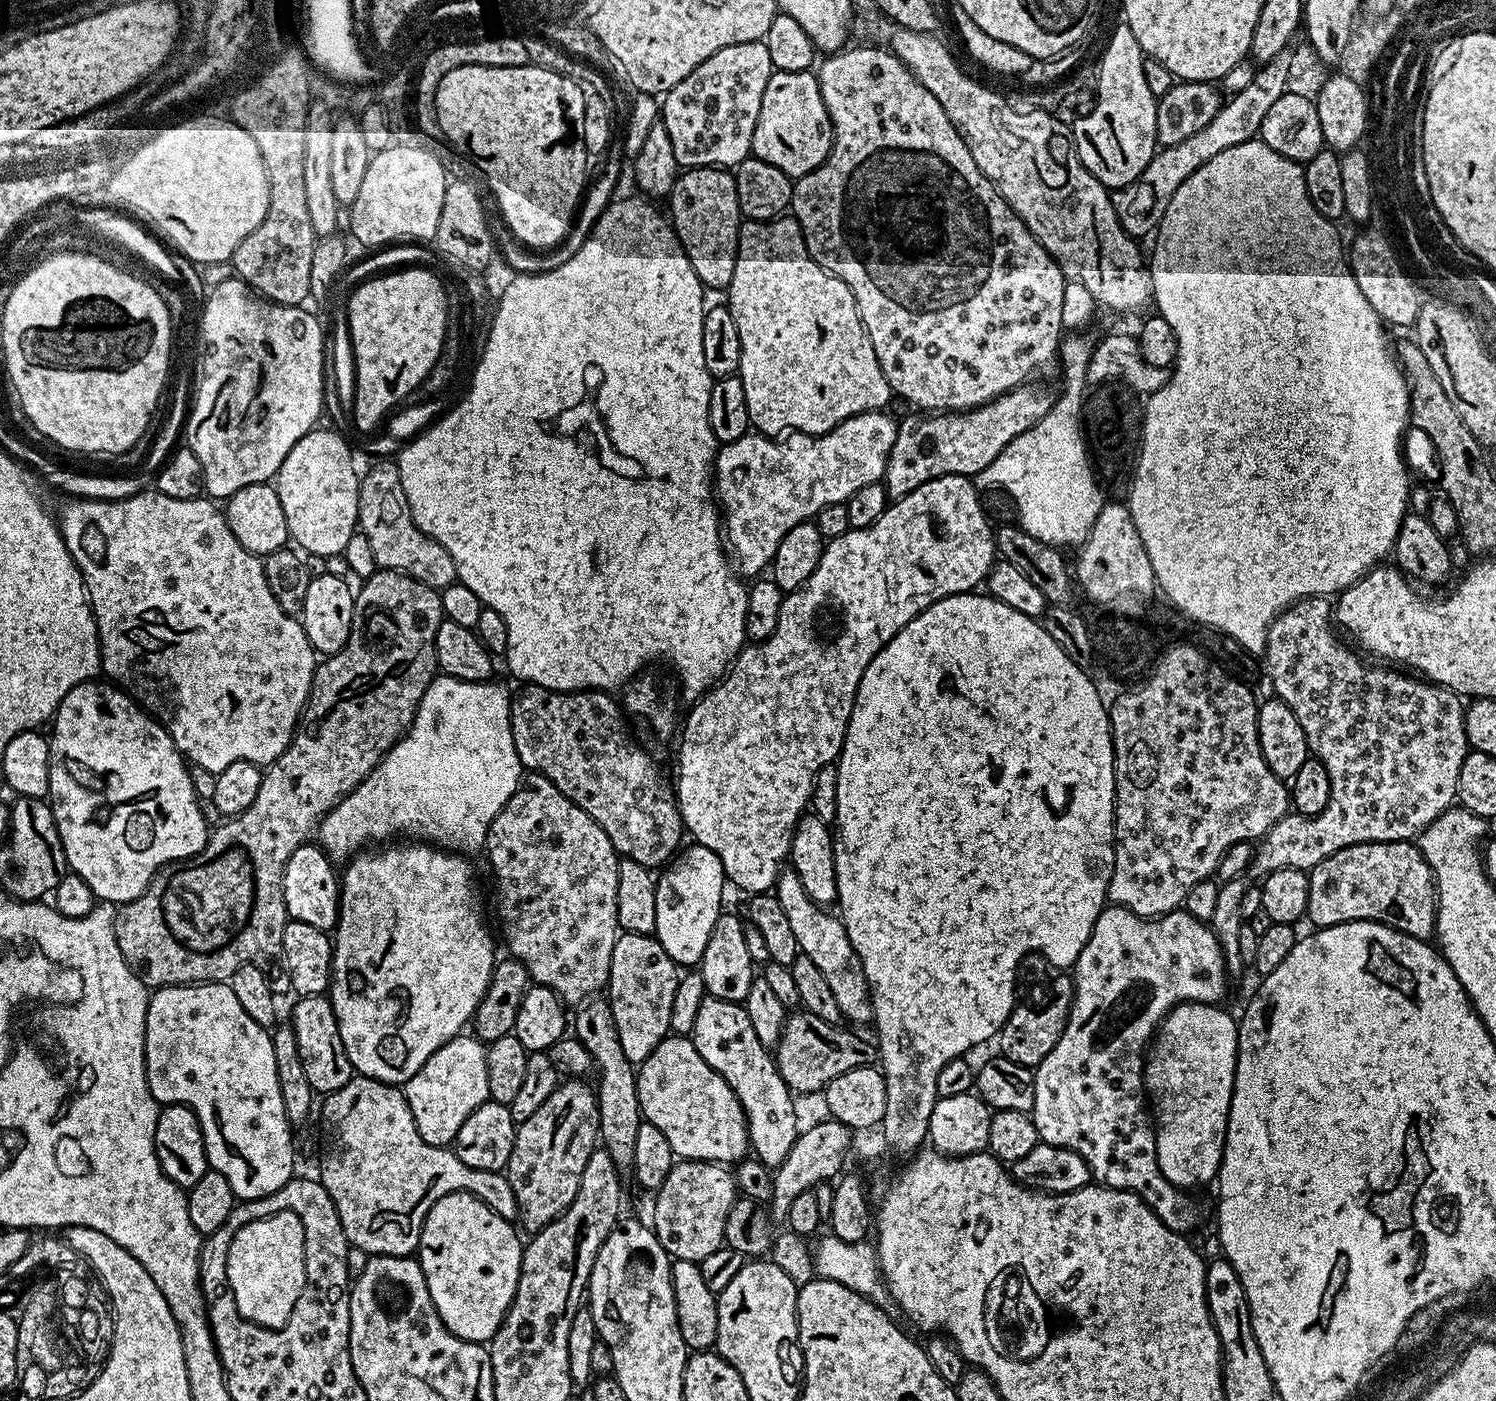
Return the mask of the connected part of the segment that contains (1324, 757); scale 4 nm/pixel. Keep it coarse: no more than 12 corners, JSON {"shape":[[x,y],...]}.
{"shape":[[1322,596],[1262,659],[1330,802],[1249,877],[1415,841],[1457,799],[1465,701],[1336,637]]}

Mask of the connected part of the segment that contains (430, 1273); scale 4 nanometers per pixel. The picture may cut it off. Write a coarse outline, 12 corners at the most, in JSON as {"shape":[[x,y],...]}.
{"shape":[[469,1192],[438,1198],[418,1259],[458,1338],[491,1341],[524,1257]]}

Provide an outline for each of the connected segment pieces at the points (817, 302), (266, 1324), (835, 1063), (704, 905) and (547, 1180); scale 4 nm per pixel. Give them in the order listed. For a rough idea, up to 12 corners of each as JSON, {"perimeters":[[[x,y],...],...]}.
{"perimeters":[[[785,214],[741,223],[752,428],[822,436],[894,393]],[[298,1214],[248,1220],[226,1254],[236,1314],[284,1328],[306,1286]],[[796,1010],[774,1049],[793,1093],[819,1093],[878,1052],[851,1027]],[[693,843],[657,877],[655,938],[699,965],[727,876]],[[580,1078],[517,1127],[506,1175],[519,1223],[570,1207],[600,1107]]]}

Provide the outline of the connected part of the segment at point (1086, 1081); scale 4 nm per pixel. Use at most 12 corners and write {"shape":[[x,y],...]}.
{"shape":[[1105,906],[1072,1009],[1034,1071],[1041,1141],[1141,1196],[1200,1212],[1162,1174],[1146,1049],[1230,977],[1205,921]]}

